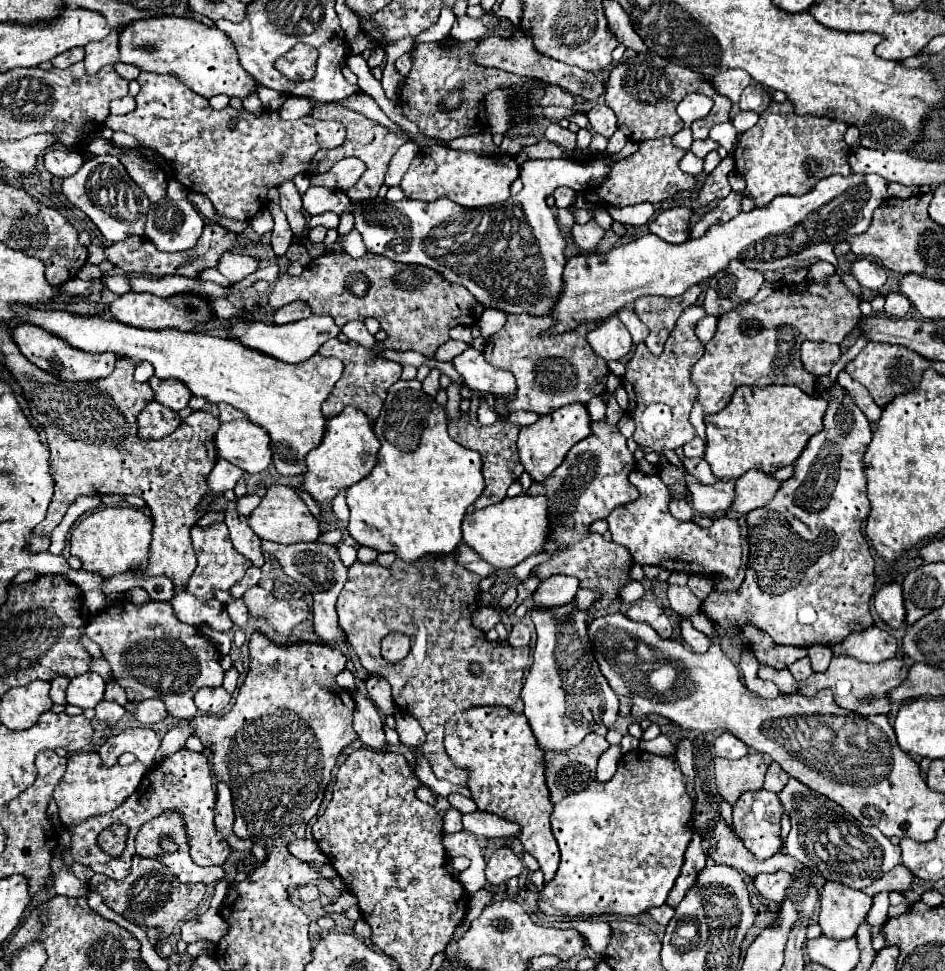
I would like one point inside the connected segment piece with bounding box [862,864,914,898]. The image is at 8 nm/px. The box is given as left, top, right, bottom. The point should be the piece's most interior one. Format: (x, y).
(898, 879)

